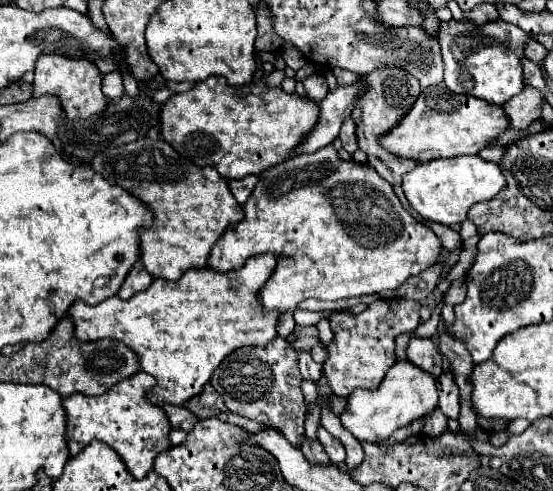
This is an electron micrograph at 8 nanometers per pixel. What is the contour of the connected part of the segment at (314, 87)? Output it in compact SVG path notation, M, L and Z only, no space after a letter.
M316 73L316 75L310 75L304 79L304 89L306 89L306 95L314 101L322 101L322 97L326 97L328 93L328 85L326 85L326 79L324 75Z

